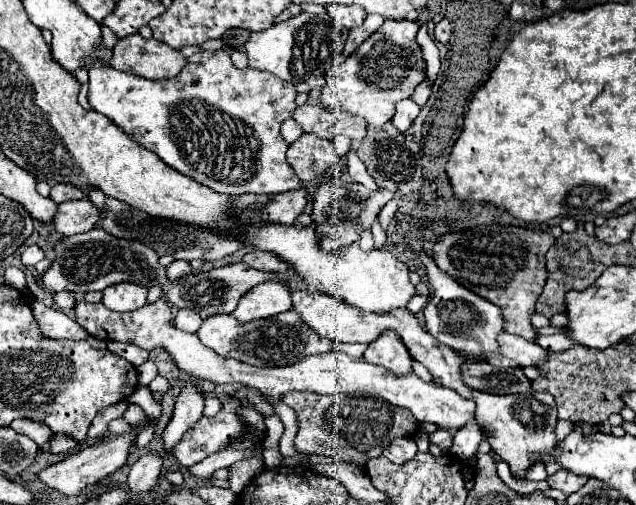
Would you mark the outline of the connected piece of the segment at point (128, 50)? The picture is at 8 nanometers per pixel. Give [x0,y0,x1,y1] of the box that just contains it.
[113,34,187,80]

